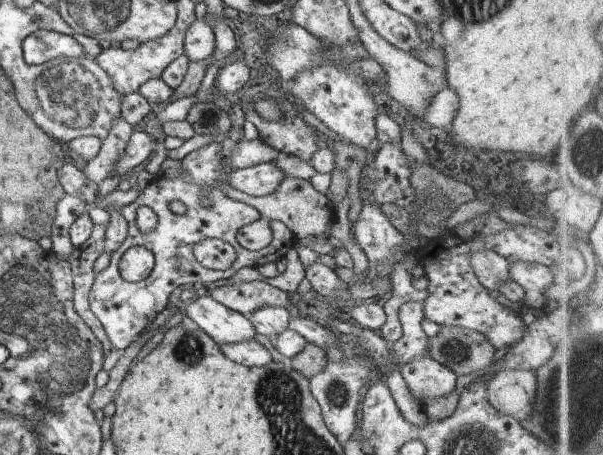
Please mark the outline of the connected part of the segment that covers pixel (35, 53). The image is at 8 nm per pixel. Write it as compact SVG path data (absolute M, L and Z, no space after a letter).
M53 30L34 31L23 41L22 50L29 65L80 58L84 54L84 49L73 37Z

